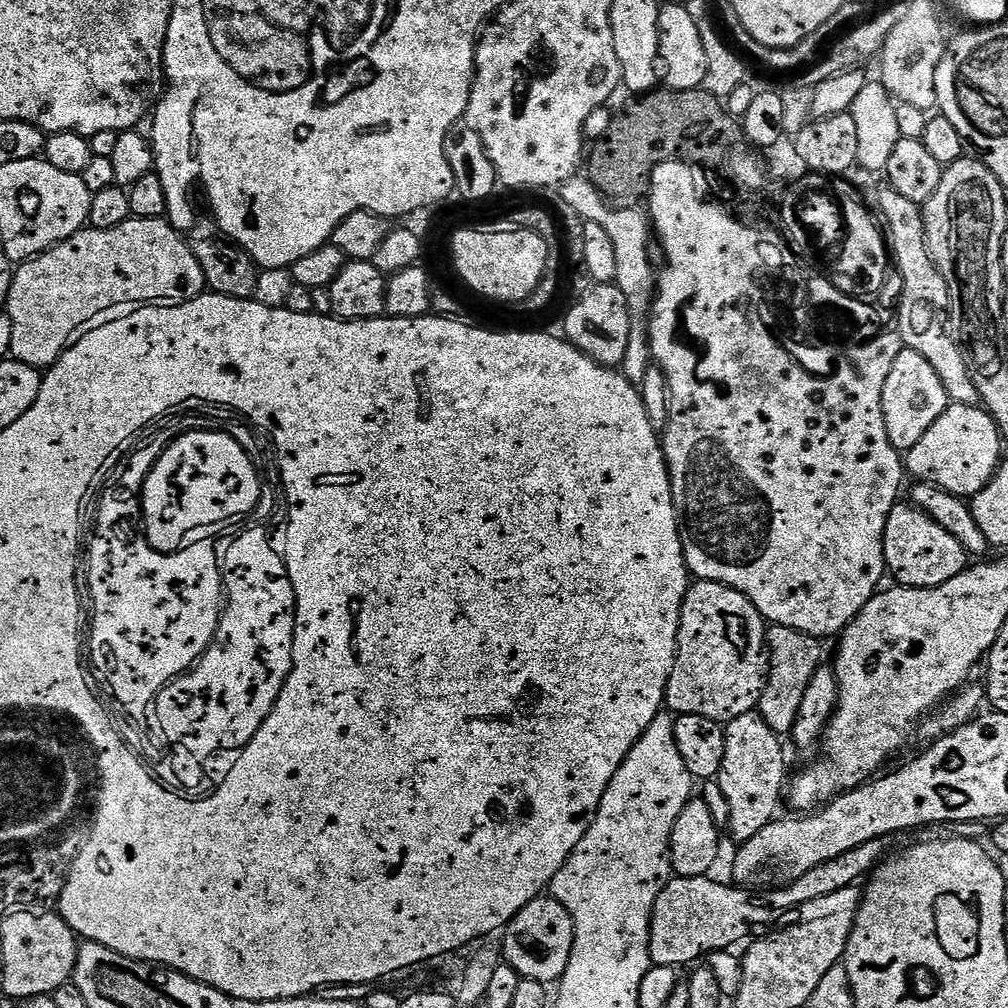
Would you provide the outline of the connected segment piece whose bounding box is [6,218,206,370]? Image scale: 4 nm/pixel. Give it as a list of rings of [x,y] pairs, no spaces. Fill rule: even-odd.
[[[133,218],[122,222],[122,226],[114,226],[105,232],[85,226],[62,243],[46,249],[42,255],[23,261],[13,271],[6,305],[6,314],[10,322],[14,322],[11,359],[31,368],[47,370],[71,344],[75,344],[93,327],[97,318],[108,314],[103,312],[108,312],[119,304],[151,306],[157,302],[193,300],[196,296],[205,295],[205,292],[202,266],[198,266],[198,258],[194,258],[191,243],[167,219]]]

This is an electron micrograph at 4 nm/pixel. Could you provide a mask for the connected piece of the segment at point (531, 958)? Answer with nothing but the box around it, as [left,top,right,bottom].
[503,894,574,983]

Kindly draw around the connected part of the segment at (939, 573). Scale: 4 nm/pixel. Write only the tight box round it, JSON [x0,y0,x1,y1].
[884,502,969,588]

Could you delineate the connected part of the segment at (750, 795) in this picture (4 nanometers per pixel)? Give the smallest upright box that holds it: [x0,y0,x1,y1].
[719,711,786,842]

